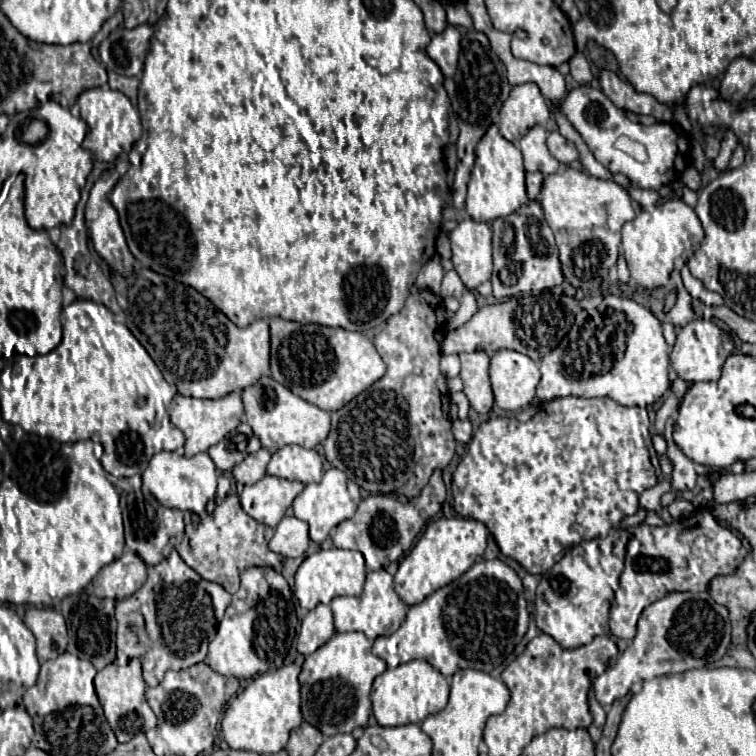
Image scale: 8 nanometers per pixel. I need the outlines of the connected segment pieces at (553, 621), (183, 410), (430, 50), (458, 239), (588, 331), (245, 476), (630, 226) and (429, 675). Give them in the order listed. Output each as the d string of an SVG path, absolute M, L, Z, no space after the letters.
M613 528L605 538L573 546L563 560L543 574L535 594L535 624L541 632L553 636L563 648L579 648L607 630L609 608L619 588L629 538L633 538L629 530Z
M239 392L227 394L223 398L215 400L199 400L199 398L187 398L177 394L173 402L169 404L170 420L187 438L185 442L185 456L195 456L199 452L207 452L209 446L217 444L219 440L225 438L233 428L239 426L241 416L243 416L243 402Z
M447 26L445 32L435 34L431 44L427 46L427 54L437 62L437 66L441 68L441 72L447 78L453 78L455 70L457 70L457 62L459 62L459 44L461 36L457 32L455 26Z
M471 218L459 220L457 228L449 234L451 240L451 260L461 278L461 282L475 290L479 284L491 278L493 258L491 258L491 228L483 222Z
M607 296L595 316L581 316L561 344L541 360L537 400L609 396L623 406L651 406L671 388L667 376L671 364L669 354L671 350L663 338L661 322L651 310L625 296Z
M265 448L257 450L255 454L249 454L243 462L239 462L233 468L235 480L241 482L241 484L255 484L255 482L259 482L265 476L265 468L267 468L269 458L271 458L271 454Z
M667 198L655 204L651 210L641 210L637 216L623 226L623 254L631 270L631 278L639 288L653 290L657 286L669 284L669 274L673 264L687 248L693 248L703 240L703 226L695 210L687 206L681 198Z
M413 660L401 664L397 668L385 670L381 676L375 678L371 690L373 702L373 716L381 726L403 726L409 722L421 724L427 716L441 712L449 700L449 682L447 678L429 666L425 660Z

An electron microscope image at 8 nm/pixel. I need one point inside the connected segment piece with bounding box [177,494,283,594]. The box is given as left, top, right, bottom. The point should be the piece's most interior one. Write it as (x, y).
(219, 547)

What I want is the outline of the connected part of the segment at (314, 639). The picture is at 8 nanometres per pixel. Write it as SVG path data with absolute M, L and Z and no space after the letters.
M319 604L315 610L311 610L303 622L301 622L301 632L297 640L297 650L303 656L313 654L319 646L323 646L331 636L335 634L333 626L333 614L331 608L325 604Z

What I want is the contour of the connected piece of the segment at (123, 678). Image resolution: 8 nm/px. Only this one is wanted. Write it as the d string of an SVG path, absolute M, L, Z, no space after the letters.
M133 658L127 666L109 664L95 676L95 692L105 710L105 718L113 728L119 742L129 742L135 734L155 728L155 714L145 700L145 680L141 674L141 662Z

